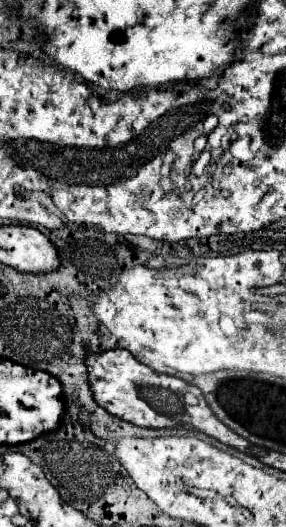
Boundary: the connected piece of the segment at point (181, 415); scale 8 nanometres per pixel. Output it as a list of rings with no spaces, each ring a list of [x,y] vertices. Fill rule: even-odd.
[[[110,349],[102,353],[90,353],[86,357],[86,369],[88,369],[88,385],[92,389],[94,401],[104,407],[114,417],[120,417],[124,421],[130,421],[134,425],[142,427],[166,427],[166,425],[182,425],[192,427],[198,431],[204,431],[214,437],[214,425],[220,425],[216,421],[212,409],[208,409],[208,403],[204,401],[202,393],[198,389],[178,377],[172,375],[160,375],[146,367],[144,363],[136,361],[130,351],[126,349]],[[184,393],[192,393],[198,403],[188,405],[184,401]]]

